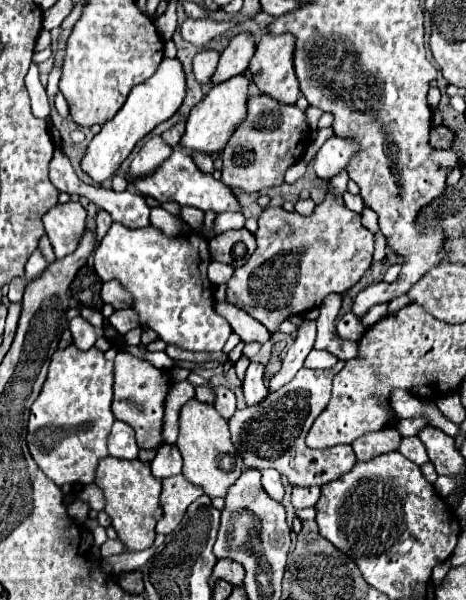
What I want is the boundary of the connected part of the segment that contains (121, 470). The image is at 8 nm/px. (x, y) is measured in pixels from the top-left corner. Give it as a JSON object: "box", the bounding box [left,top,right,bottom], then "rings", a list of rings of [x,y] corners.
{"box":[94,457,162,551],"rings":[[[106,457],[98,463],[96,481],[94,481],[106,497],[106,513],[112,519],[112,527],[118,533],[118,539],[128,547],[128,551],[142,551],[154,543],[154,527],[156,521],[162,517],[160,509],[160,479],[154,479],[150,473],[150,465],[142,463],[138,459],[126,461],[126,459],[114,459]]]}

